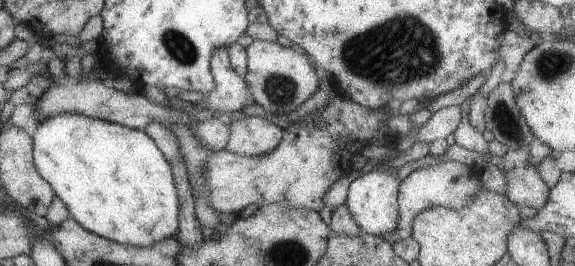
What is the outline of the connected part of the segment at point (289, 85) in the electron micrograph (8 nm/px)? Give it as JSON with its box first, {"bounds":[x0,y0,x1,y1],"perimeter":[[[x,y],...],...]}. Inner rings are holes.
{"bounds":[244,40,322,114],"perimeter":[[[255,40],[246,48],[248,57],[248,70],[244,78],[255,103],[275,114],[288,114],[296,111],[301,104],[309,100],[322,78],[318,77],[317,70],[309,62],[306,54],[298,54],[278,44],[278,42],[262,42]]]}

